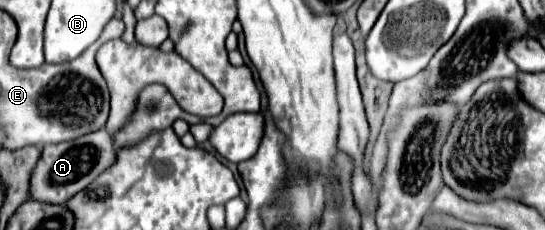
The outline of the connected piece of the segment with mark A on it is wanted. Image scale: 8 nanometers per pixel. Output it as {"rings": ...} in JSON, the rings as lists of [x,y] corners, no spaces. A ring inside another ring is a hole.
{"rings":[[[105,128],[85,134],[71,142],[47,144],[35,166],[35,174],[31,174],[31,198],[39,198],[43,202],[67,204],[69,198],[85,190],[101,172],[107,170],[107,166],[113,166],[115,160],[117,160],[117,150],[113,146],[113,136]]]}

